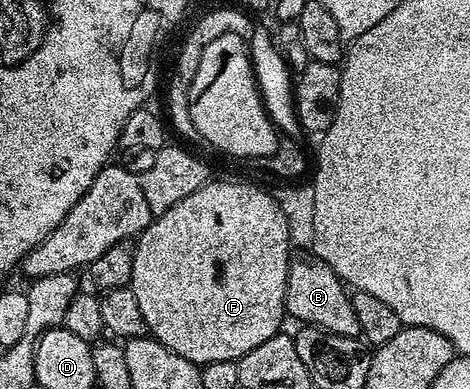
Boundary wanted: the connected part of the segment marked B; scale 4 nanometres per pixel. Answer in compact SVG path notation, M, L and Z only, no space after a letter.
M314 255L308 257L292 256L291 266L287 272L287 286L285 287L286 312L291 313L303 325L316 325L337 335L358 338L360 336L357 314L353 311L351 293L348 286L325 263Z

